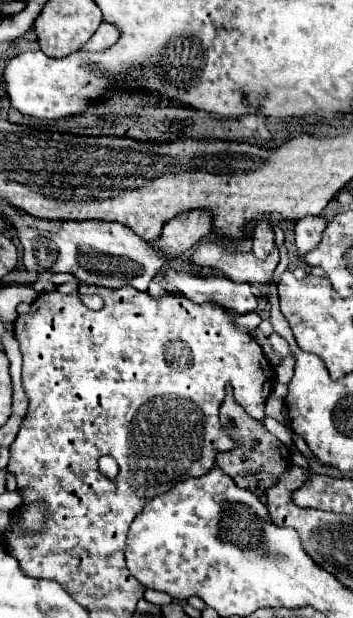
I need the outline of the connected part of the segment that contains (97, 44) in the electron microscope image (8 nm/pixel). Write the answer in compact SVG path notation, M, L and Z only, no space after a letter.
M102 23L98 27L98 31L92 35L92 39L82 49L86 49L86 51L102 51L102 49L114 45L118 41L118 35L120 33L116 31L116 27L108 25L108 23Z

